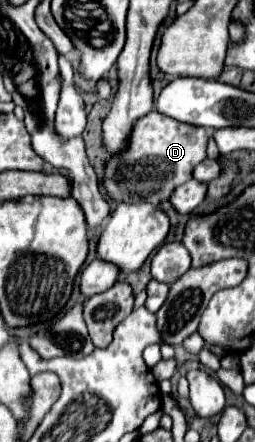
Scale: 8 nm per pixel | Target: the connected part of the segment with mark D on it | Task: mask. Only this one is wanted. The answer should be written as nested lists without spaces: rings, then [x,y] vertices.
[[[151,110],[135,122],[129,152],[109,160],[105,166],[105,188],[117,202],[145,200],[151,204],[161,204],[169,200],[177,186],[193,178],[193,168],[207,158],[207,142],[207,128],[179,124],[169,116]]]

